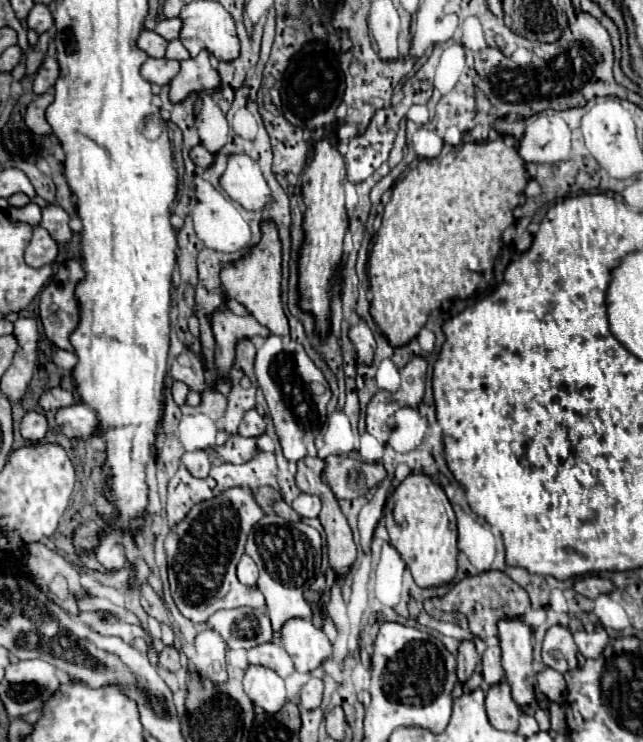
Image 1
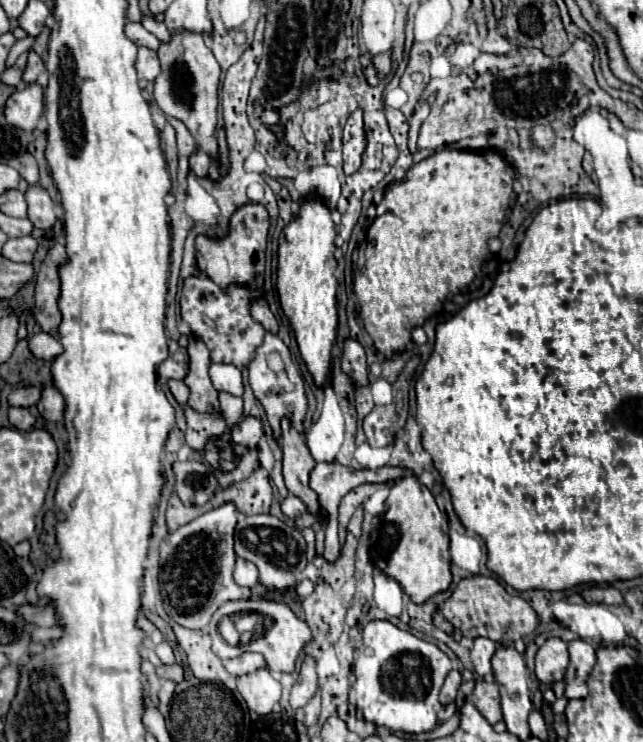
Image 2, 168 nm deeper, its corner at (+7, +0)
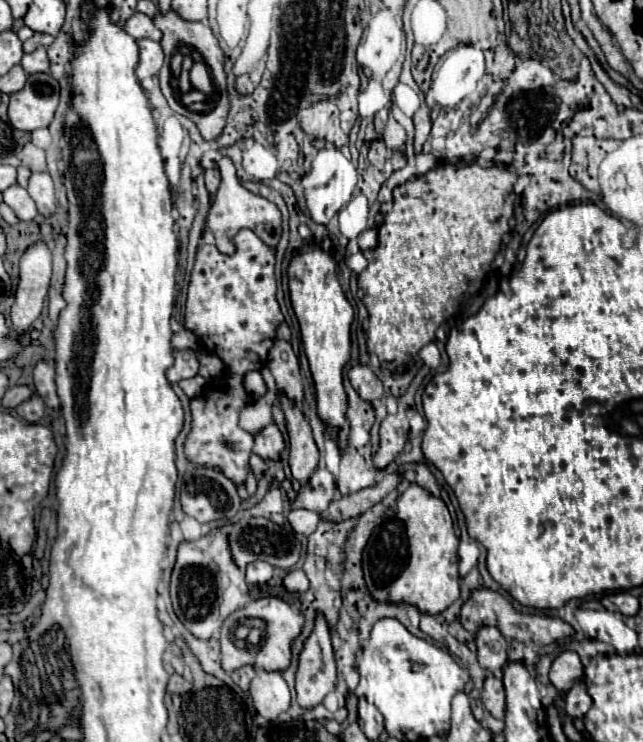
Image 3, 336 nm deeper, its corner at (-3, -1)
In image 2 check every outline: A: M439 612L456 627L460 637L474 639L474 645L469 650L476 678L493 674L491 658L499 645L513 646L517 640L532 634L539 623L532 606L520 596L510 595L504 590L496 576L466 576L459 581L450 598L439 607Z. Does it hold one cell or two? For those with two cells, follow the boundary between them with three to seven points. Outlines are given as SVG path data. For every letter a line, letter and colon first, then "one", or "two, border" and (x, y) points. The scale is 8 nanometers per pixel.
A: two, border (474, 639), (479, 636), (485, 636), (492, 639), (498, 645)

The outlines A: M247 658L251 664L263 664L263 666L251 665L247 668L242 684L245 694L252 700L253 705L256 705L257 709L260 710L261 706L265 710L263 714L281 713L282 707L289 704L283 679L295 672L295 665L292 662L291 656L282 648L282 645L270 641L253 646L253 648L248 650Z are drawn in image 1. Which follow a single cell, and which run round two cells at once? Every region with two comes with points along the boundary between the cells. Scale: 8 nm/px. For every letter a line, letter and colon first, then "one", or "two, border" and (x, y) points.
A: two, border (263, 666), (266, 665), (274, 669), (283, 678)

